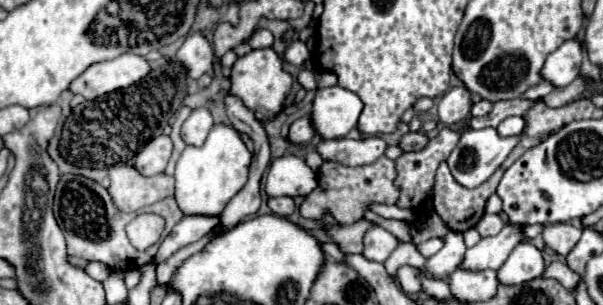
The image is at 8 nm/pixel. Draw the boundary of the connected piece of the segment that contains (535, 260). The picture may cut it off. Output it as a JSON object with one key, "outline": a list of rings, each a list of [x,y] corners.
{"outline":[[[520,242],[508,256],[508,260],[496,270],[498,282],[504,286],[516,286],[540,278],[544,272],[542,252],[530,242]]]}

